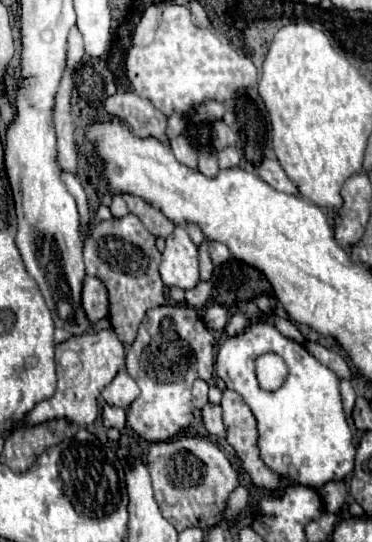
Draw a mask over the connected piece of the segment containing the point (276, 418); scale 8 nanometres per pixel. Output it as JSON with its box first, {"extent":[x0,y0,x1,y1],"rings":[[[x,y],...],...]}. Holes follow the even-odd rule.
{"extent":[217,320,355,488],"rings":[[[263,320],[253,322],[241,334],[227,338],[225,344],[217,352],[217,376],[221,376],[231,390],[235,390],[237,394],[243,396],[243,400],[255,414],[257,432],[259,432],[259,442],[257,442],[259,454],[271,472],[279,474],[289,484],[321,488],[325,482],[341,480],[343,476],[347,476],[353,470],[353,458],[355,458],[353,432],[351,432],[351,426],[349,426],[347,416],[341,406],[337,374],[333,370],[329,370],[327,366],[323,366],[319,360],[315,360],[301,344],[281,336],[273,324],[263,322]],[[265,352],[279,354],[289,366],[289,376],[277,392],[263,392],[255,380],[255,360],[257,360],[257,356],[261,356]]]}

